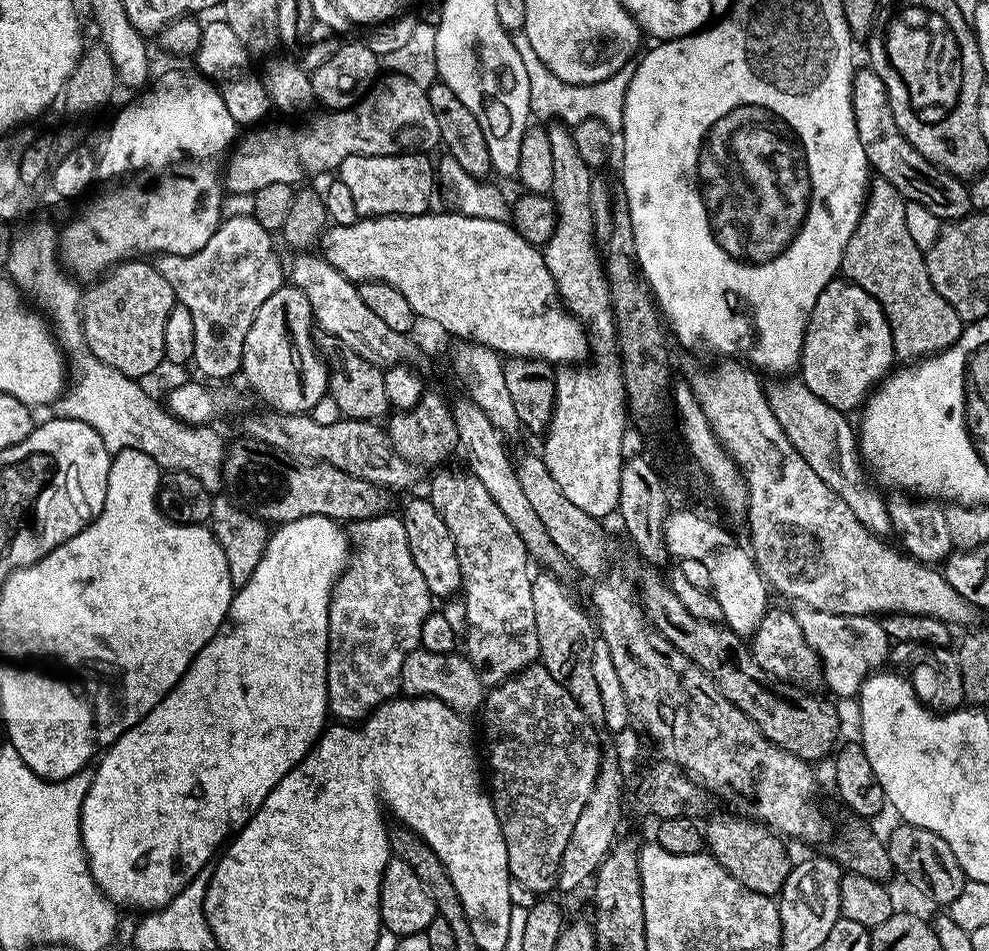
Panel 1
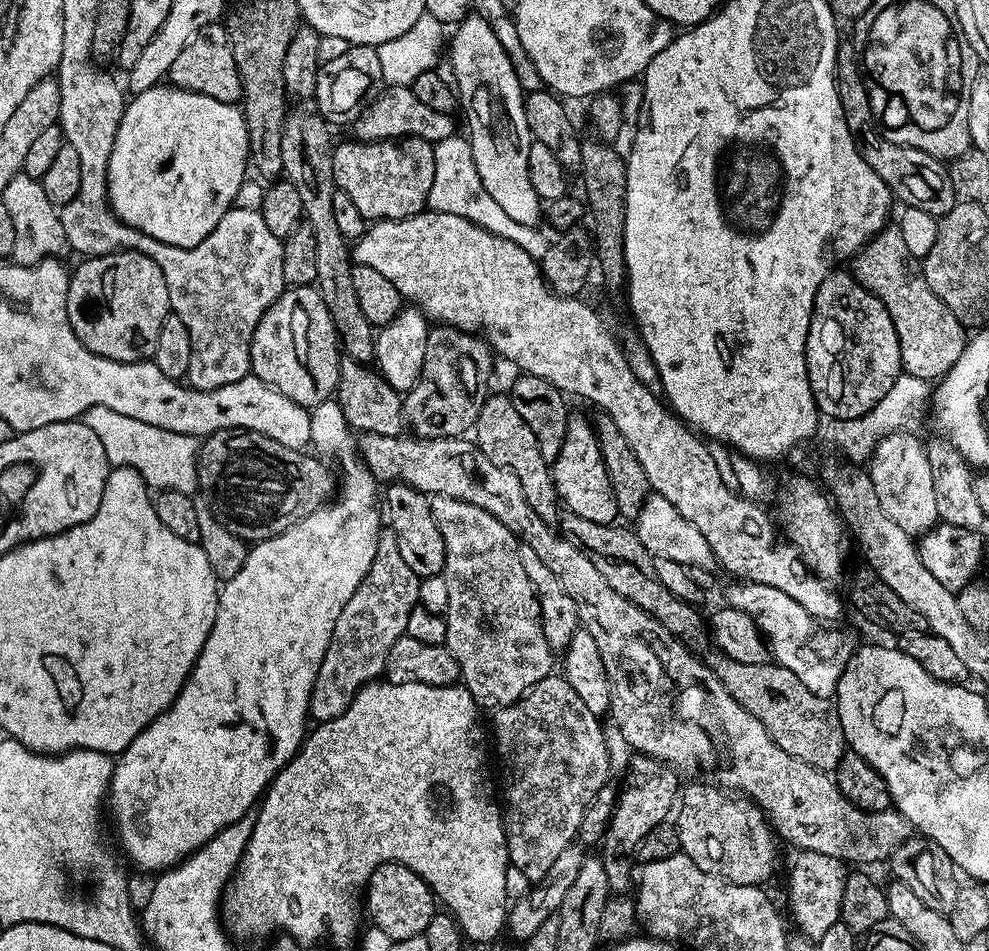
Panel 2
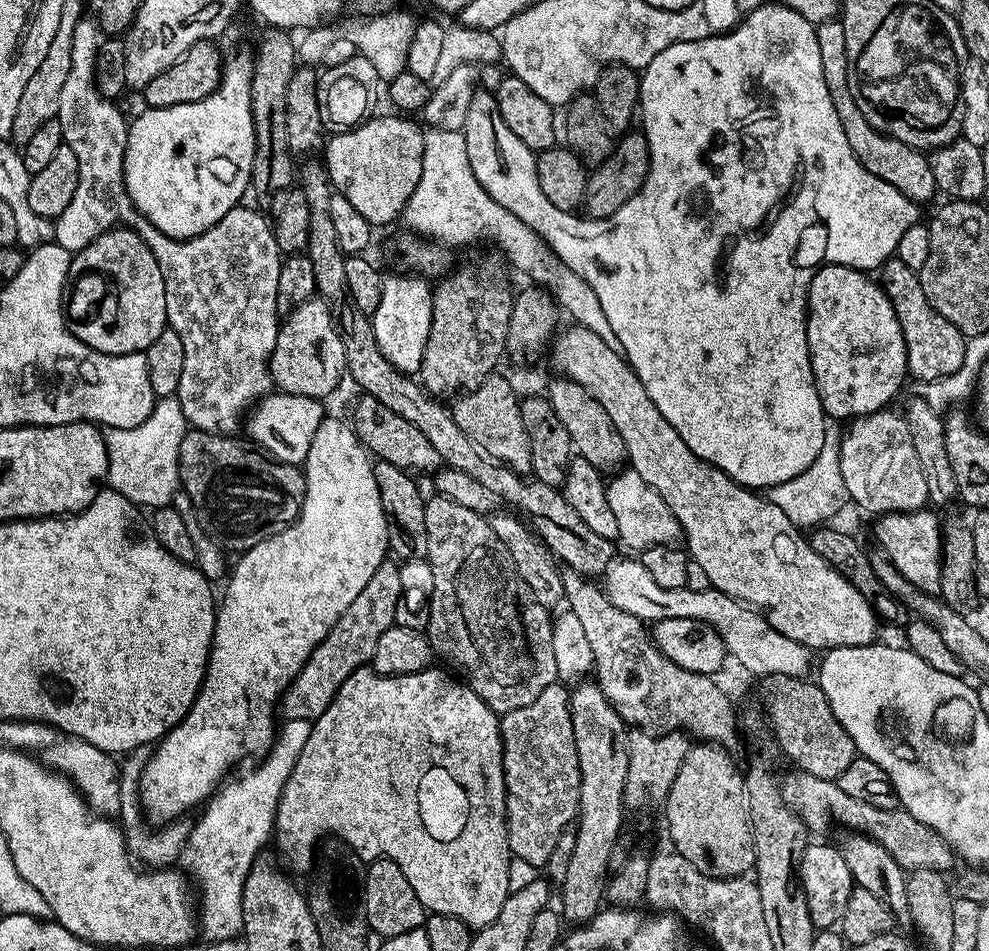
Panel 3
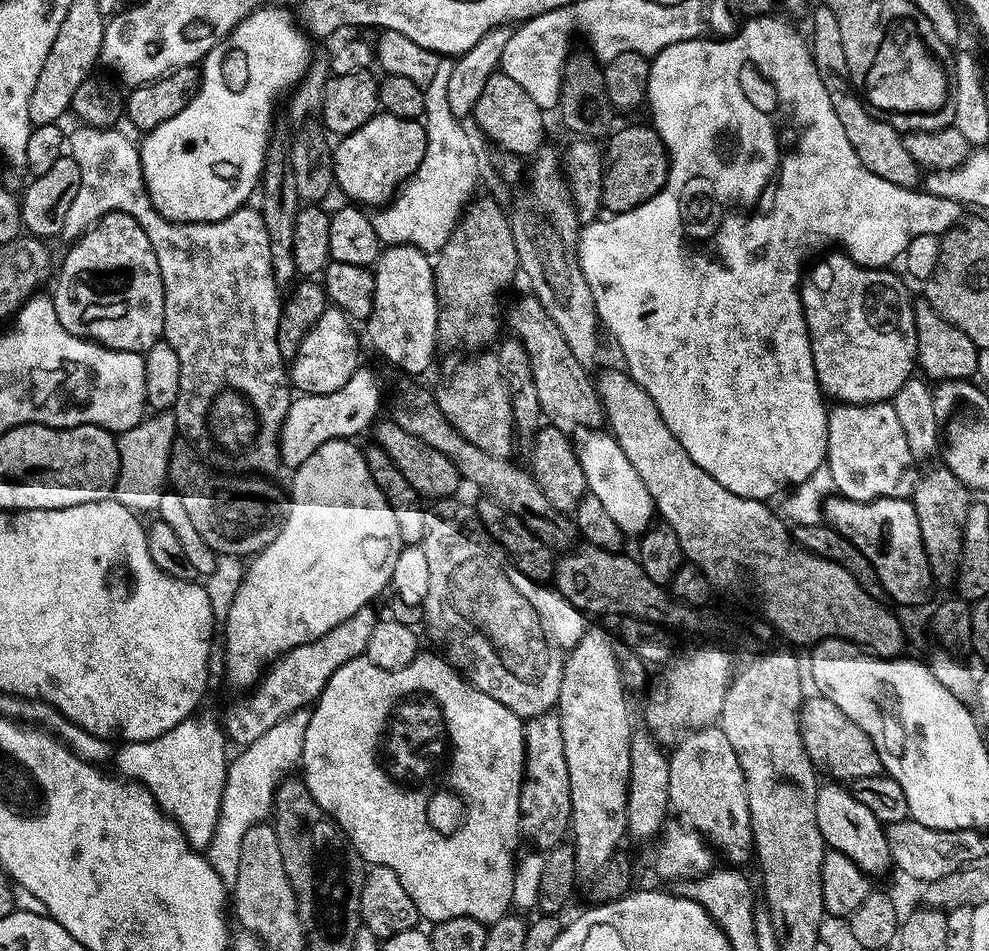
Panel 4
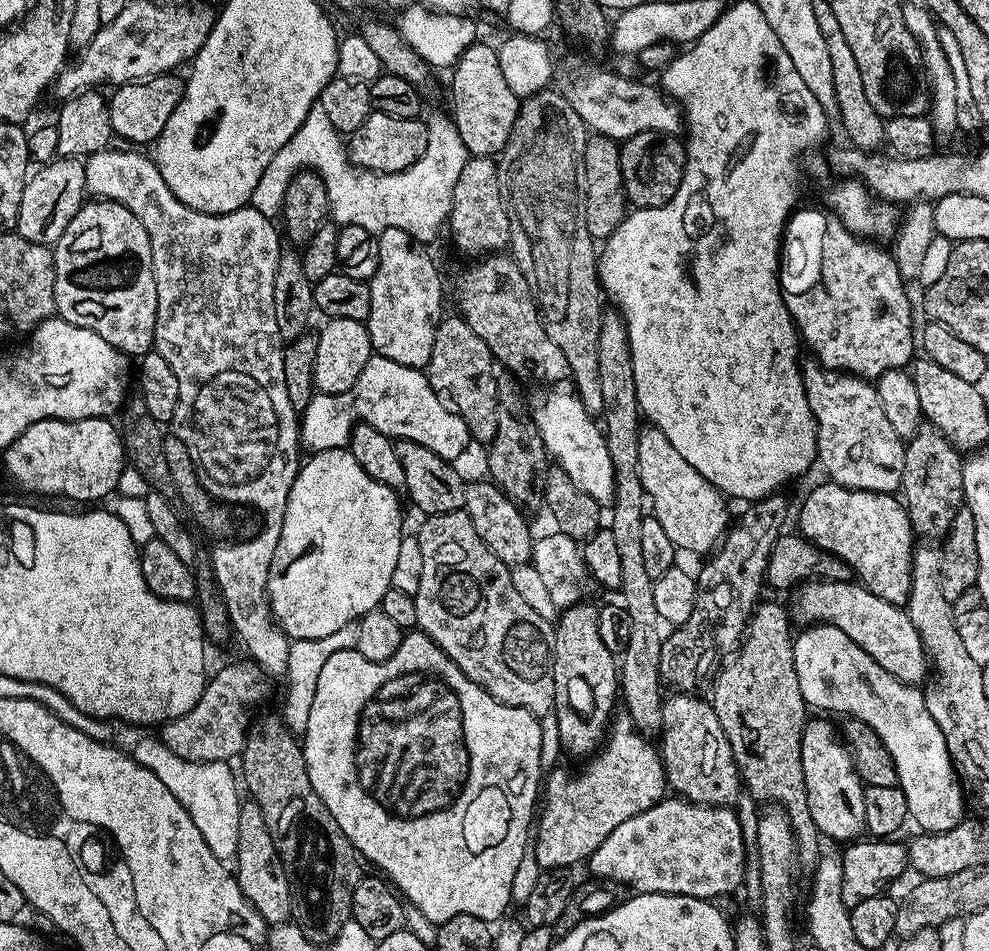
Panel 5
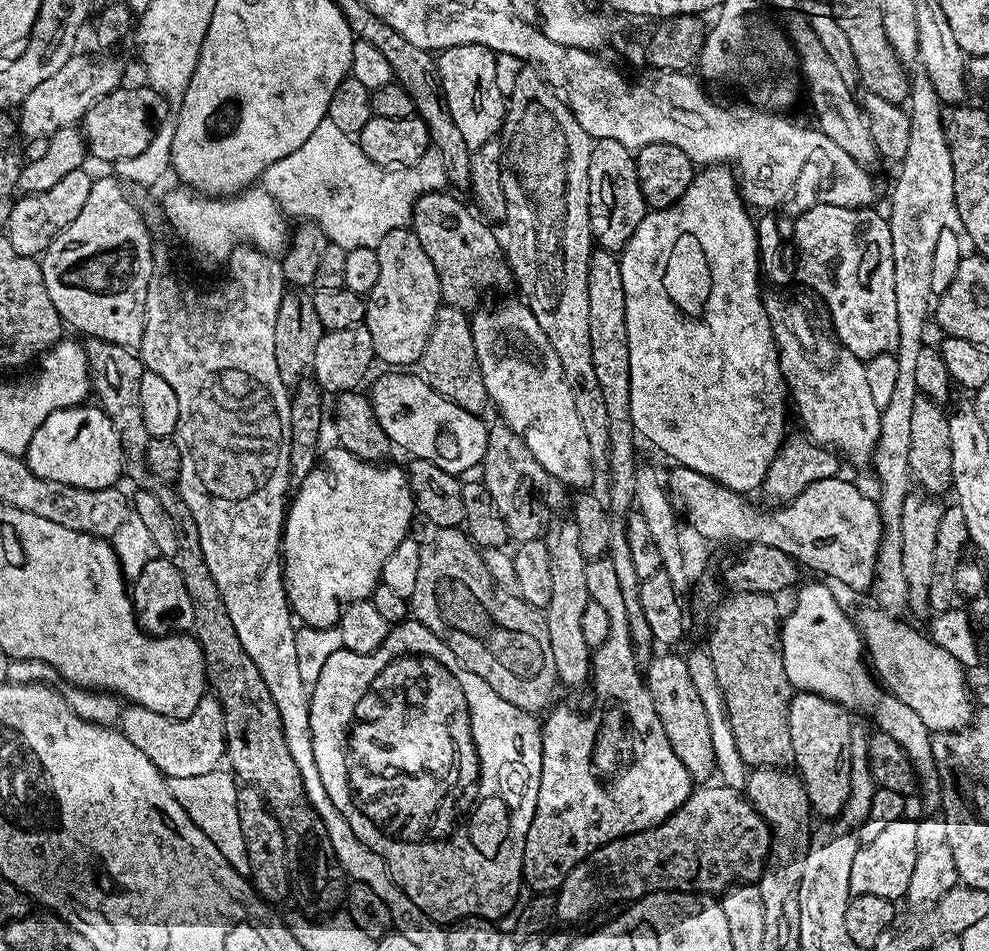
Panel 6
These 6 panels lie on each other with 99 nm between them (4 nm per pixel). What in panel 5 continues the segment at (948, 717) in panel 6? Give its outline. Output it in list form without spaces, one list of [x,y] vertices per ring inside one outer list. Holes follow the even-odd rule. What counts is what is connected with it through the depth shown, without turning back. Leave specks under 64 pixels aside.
[[[813,578],[795,589],[795,619],[805,620],[803,623],[808,626],[829,624],[842,630],[842,634],[866,650],[866,654],[870,654],[870,658],[874,658],[882,670],[894,674],[894,678],[903,684],[923,685],[923,680],[930,676],[930,661],[924,652],[922,638],[918,638],[918,630],[914,630],[914,622],[910,622],[907,611],[901,605],[878,598],[878,594],[859,582],[847,584],[844,580],[828,579]]]

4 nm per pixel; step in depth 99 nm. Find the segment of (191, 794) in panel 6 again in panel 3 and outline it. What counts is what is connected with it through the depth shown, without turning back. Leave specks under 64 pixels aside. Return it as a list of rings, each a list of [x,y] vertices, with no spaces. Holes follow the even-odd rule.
[[[144,745],[136,747],[134,751],[127,753],[121,761],[118,823],[121,827],[121,832],[124,834],[127,857],[130,858],[132,864],[144,870],[166,870],[173,867],[179,861],[181,852],[189,838],[189,832],[192,830],[193,823],[184,818],[169,821],[165,825],[166,830],[158,836],[158,846],[156,846],[155,840],[150,838],[150,834],[146,828],[147,823],[143,820],[139,802],[141,772],[145,768],[145,764],[150,756],[151,747]]]

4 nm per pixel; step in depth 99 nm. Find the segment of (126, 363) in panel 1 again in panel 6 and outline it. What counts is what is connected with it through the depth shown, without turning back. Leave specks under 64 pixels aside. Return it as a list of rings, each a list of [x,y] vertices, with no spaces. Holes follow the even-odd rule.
[[[109,174],[93,179],[90,194],[82,211],[66,230],[62,230],[50,242],[42,254],[40,269],[46,282],[46,294],[54,302],[61,320],[69,329],[77,328],[85,332],[85,337],[93,340],[114,342],[123,348],[135,349],[142,342],[144,311],[146,310],[146,290],[152,277],[152,249],[154,241],[148,233],[148,224],[140,217],[138,209],[132,205],[130,197],[124,193],[125,185],[115,175]]]

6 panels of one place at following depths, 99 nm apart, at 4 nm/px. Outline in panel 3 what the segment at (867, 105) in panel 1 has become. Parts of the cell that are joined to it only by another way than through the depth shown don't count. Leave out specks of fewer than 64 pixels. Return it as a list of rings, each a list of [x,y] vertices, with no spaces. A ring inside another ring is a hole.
[[[839,19],[822,21],[815,25],[814,38],[822,50],[822,74],[826,78],[828,103],[838,110],[838,122],[842,122],[842,130],[846,130],[846,142],[850,142],[850,150],[866,166],[870,174],[882,178],[882,182],[890,182],[894,190],[898,190],[906,198],[917,202],[928,200],[932,195],[937,195],[938,189],[934,182],[934,170],[930,170],[928,156],[921,149],[912,148],[885,136],[858,110],[858,102],[852,93],[854,81],[850,75],[850,65],[846,54],[846,30]]]

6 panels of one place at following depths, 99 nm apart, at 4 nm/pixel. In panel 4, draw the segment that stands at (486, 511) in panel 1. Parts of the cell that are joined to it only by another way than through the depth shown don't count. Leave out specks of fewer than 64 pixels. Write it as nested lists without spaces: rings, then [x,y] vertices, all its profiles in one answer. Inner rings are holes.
[[[449,498],[446,500],[437,500],[426,511],[426,534],[424,535],[424,543],[422,545],[426,554],[426,562],[430,569],[430,590],[426,590],[426,598],[422,605],[422,624],[428,627],[428,636],[437,644],[439,651],[443,653],[449,664],[464,677],[468,683],[474,685],[478,690],[482,690],[482,694],[490,694],[490,698],[494,698],[494,702],[502,702],[502,706],[506,706],[506,710],[510,710],[516,716],[521,718],[531,718],[540,716],[543,712],[553,711],[557,707],[560,698],[560,687],[562,686],[562,670],[564,669],[564,656],[561,649],[553,644],[548,636],[548,632],[542,626],[542,618],[539,610],[536,609],[533,597],[527,596],[534,588],[534,581],[526,578],[515,566],[512,565],[508,558],[508,553],[504,547],[492,537],[484,528],[483,522],[476,514],[476,509],[471,503],[463,504],[460,498]]]

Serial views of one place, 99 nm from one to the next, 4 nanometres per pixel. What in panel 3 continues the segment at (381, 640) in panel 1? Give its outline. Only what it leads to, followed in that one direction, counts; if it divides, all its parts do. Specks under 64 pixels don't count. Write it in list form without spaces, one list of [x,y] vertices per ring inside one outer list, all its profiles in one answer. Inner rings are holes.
[[[385,562],[378,566],[378,570],[374,570],[374,578],[366,582],[362,594],[358,594],[358,598],[346,606],[346,614],[338,618],[330,634],[326,634],[322,643],[313,650],[311,658],[284,691],[278,705],[284,720],[314,721],[323,714],[326,706],[330,706],[334,694],[338,694],[342,682],[346,682],[350,674],[371,661],[374,646],[378,646],[378,638],[382,638],[382,634],[386,634],[386,630],[396,623],[398,602],[403,595],[400,564]]]

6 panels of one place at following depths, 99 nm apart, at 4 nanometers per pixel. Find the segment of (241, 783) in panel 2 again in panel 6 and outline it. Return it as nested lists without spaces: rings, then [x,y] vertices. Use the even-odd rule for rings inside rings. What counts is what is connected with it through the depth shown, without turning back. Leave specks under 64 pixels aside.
[[[332,446],[332,449],[325,456],[323,453],[319,457],[315,470],[295,489],[294,495],[287,505],[284,518],[282,571],[284,574],[284,589],[288,595],[288,606],[301,625],[310,628],[331,628],[339,621],[340,609],[345,604],[353,604],[359,600],[369,599],[374,589],[376,589],[376,585],[381,583],[380,575],[382,574],[382,566],[386,566],[386,558],[390,558],[390,554],[394,554],[394,546],[398,546],[398,542],[402,542],[409,535],[408,527],[412,524],[412,516],[414,517],[414,505],[412,491],[408,489],[408,473],[403,467],[384,467],[388,466],[368,464],[364,460],[358,459],[354,454],[350,454],[344,448]]]

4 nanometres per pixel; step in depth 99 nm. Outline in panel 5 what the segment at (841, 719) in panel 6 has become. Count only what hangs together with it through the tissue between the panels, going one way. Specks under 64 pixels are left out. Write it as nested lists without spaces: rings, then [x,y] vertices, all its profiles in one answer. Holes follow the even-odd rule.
[[[809,719],[802,730],[802,778],[806,778],[806,802],[810,806],[810,818],[821,837],[852,842],[865,835],[866,787],[848,752],[841,733],[831,724],[831,719]]]

